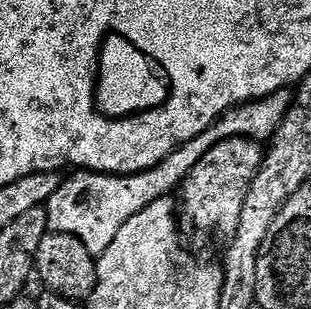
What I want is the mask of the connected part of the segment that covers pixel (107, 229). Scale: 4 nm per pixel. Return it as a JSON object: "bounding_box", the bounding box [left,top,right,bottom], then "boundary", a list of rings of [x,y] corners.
{"bounding_box":[47,93,290,257],"boundary":[[[277,93],[268,95],[265,99],[257,99],[255,103],[232,107],[198,137],[170,152],[157,167],[138,175],[100,175],[96,171],[77,170],[72,173],[76,175],[61,182],[60,188],[47,201],[49,228],[58,235],[73,235],[78,241],[82,241],[82,245],[86,245],[93,257],[99,257],[118,235],[118,229],[130,217],[134,217],[134,213],[144,209],[152,200],[175,192],[183,184],[184,178],[192,172],[194,165],[202,161],[202,157],[213,145],[224,139],[271,139],[288,112],[290,99],[286,96],[287,94]]]}

